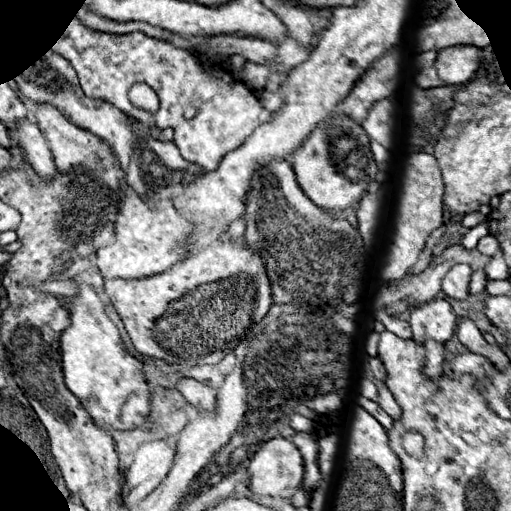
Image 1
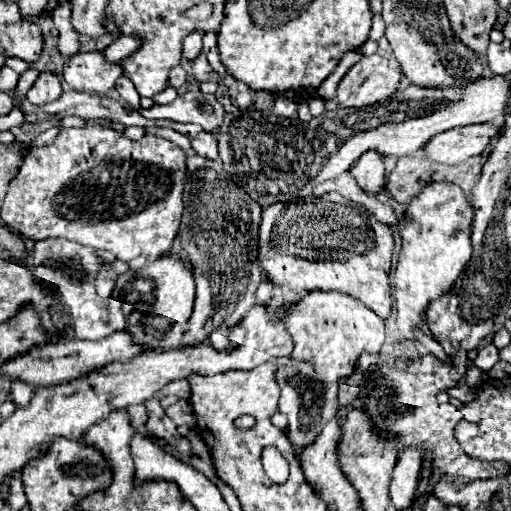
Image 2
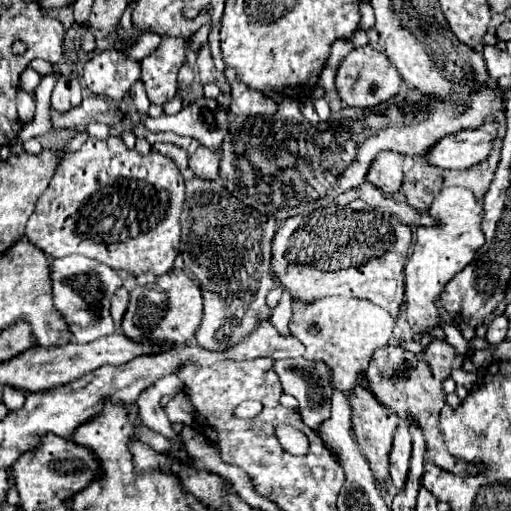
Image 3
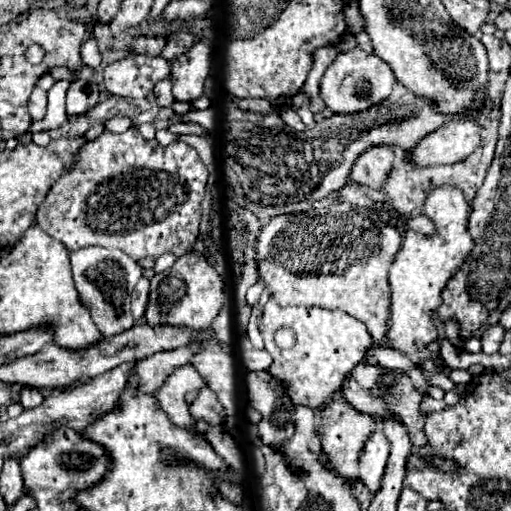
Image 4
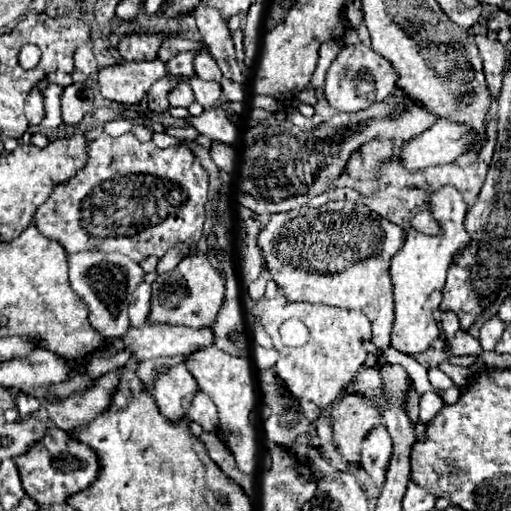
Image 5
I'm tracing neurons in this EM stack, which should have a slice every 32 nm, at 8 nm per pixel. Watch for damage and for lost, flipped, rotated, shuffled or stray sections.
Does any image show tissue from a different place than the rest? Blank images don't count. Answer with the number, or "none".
none

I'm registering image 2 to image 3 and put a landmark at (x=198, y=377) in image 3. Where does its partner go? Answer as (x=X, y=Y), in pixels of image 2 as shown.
(x=203, y=382)

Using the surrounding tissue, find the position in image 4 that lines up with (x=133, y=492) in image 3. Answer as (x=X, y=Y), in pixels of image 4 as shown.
(x=158, y=490)

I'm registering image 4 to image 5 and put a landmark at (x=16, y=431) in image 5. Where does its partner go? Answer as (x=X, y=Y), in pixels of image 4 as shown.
(x=18, y=430)

